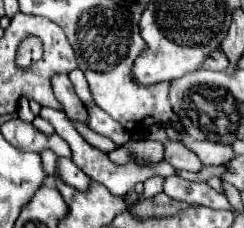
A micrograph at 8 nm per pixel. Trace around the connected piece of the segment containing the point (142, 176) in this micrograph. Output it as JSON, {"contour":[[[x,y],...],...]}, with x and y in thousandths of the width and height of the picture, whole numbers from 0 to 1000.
{"contour":[[[168,469],[168,496],[160,496],[160,504],[168,504],[176,522],[193,522],[193,531],[225,557],[225,575],[283,627],[283,645],[291,645],[291,662],[299,662],[299,715],[316,715],[316,724],[324,724],[324,732],[332,732],[381,794],[406,794],[414,811],[430,811],[439,829],[455,829],[463,855],[496,855],[496,864],[512,864],[525,842],[549,833],[557,803],[590,803],[631,768],[689,776],[721,754],[721,741],[676,702],[607,728],[570,728],[553,715],[471,724],[463,706],[447,706],[439,671],[422,671],[422,662],[389,654],[381,636],[365,636],[365,627],[307,575],[307,557],[283,539],[283,522],[275,522],[266,496],[242,496],[242,487],[201,478],[201,469]]]}

